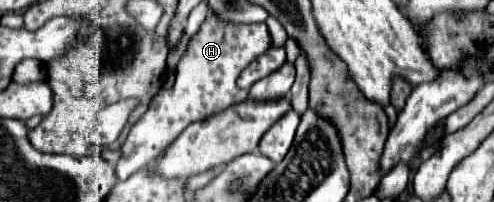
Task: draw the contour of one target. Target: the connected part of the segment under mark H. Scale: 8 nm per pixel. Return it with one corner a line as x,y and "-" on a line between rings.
209,16
197,34
191,36
183,58
177,64
175,86
171,90
159,90
151,100
145,116
133,124
121,152
123,158
117,162
117,178
127,180
131,174
143,170
151,160
159,156
189,124
205,120
219,110
247,100
247,92
237,88
239,74
267,52
269,32
265,24
223,24
217,16

